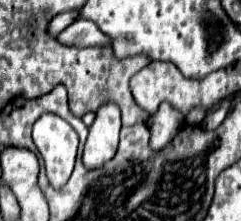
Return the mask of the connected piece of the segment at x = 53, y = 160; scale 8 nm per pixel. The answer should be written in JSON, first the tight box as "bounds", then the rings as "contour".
{"bounds":[32,113,78,189],"contour":[[[44,113],[36,123],[32,131],[32,139],[44,157],[46,165],[46,177],[54,189],[60,189],[68,183],[76,149],[78,149],[78,135],[76,131],[58,115]]]}

